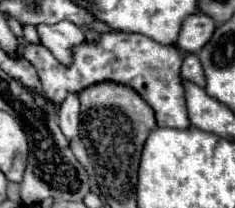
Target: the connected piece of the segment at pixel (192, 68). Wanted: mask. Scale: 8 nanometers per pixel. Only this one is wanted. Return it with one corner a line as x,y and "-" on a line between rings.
186,55
184,63
182,63
182,79
194,81
196,85
204,87
206,85
206,77
204,77
204,69
200,65
200,59
196,55

